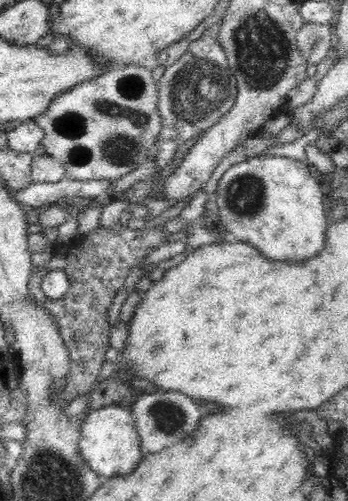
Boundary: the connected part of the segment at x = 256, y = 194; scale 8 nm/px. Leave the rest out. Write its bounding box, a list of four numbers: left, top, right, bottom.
[216,156,330,262]

